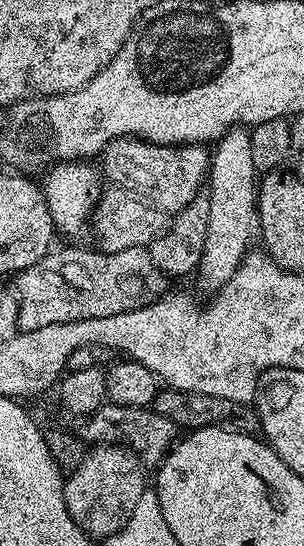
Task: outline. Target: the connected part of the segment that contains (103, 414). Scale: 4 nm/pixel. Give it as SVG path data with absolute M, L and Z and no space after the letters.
M105 403L81 421L84 422L78 427L75 426L74 432L85 443L127 446L145 467L159 467L178 440L178 426L151 407L139 409Z

